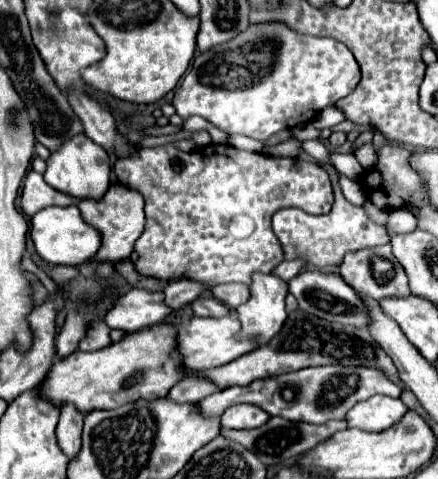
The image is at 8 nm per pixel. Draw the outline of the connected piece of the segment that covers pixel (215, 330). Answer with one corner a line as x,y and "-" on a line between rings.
229,314
225,318
193,318
187,324
179,326
177,340
179,340
179,352
183,356
183,364
191,370
211,370
223,364
233,362
235,358
249,354
257,348
255,340
237,340
235,336
241,330
241,322
235,314

